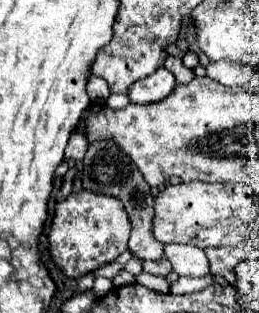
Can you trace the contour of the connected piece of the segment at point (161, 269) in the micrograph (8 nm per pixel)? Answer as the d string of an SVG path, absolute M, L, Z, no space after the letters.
M160 258L154 262L142 262L142 266L144 266L144 272L156 274L156 276L166 276L172 270L172 264L168 258Z

